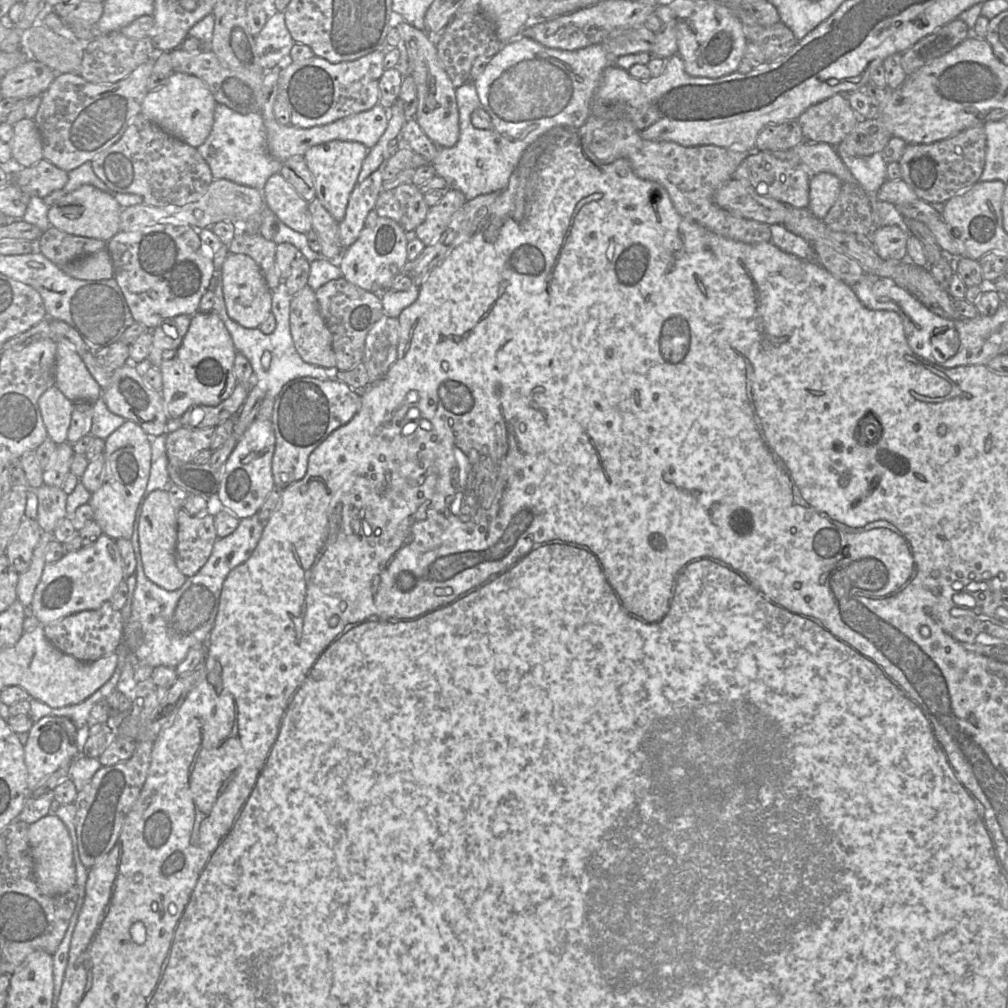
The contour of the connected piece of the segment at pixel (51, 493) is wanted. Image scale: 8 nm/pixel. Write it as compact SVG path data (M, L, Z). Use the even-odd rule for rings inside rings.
M42 485L36 490L38 497L38 513L36 521L42 532L53 532L56 524L66 518L68 494L62 487Z

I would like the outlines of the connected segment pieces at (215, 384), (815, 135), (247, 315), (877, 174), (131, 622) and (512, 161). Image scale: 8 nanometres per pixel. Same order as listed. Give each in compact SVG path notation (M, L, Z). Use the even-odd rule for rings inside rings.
M214 311L197 312L191 316L189 329L171 359L158 368L162 375L161 396L167 420L181 417L194 406L216 406L227 399L238 381L233 367L237 350L219 315Z
M835 94L807 108L797 119L805 142L838 144L859 121L849 101Z
M229 253L222 265L221 279L229 317L245 328L258 328L272 313L272 291L269 289L259 265L246 254Z
M877 152L870 156L853 157L840 156L844 164L858 181L866 193L872 209L875 231L881 227L881 217L878 213L879 200L877 193L887 179L887 163L882 153Z
M257 513L252 517L240 519L232 534L215 542L208 561L195 575L188 577L179 589L167 591L151 582L144 573L136 520L131 543L137 561L137 583L132 597L131 613L125 624L125 641L138 663L152 668L175 668L191 648L205 645L215 624L223 584L230 572L246 562L255 551L265 523L258 519Z
M519 36L514 38L507 43L504 43L501 49L489 59L489 62L486 65L484 71L478 76L474 81L467 82L462 86L455 89L457 107L459 112L459 138L457 143L453 147L438 147L437 156L433 161L433 166L439 177L443 178L450 189L454 189L463 193L467 201L478 197L480 195L491 194L494 192L502 191L509 183L510 177L519 165L519 162L528 149L534 142L536 142L541 136L546 132L551 130L554 127L570 127L576 130L581 130L585 124L587 118L590 116L590 106L593 100L593 97L597 91L597 88L601 82L603 72L605 68L611 65L617 65L620 68L625 69L626 71L630 69L635 64L647 64L651 60L651 53L641 52L636 54L628 54L614 58L609 54L601 44L592 44L587 47L577 49L577 50L560 50L555 48L545 47L542 44L534 41L533 39ZM482 108L491 119L491 128L490 129L478 129L474 127L471 123L471 114L475 109Z

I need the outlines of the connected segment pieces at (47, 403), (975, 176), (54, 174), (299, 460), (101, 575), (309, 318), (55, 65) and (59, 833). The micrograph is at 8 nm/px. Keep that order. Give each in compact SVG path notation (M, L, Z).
M53 386L40 396L38 406L47 437L57 445L67 442L74 403Z
M976 125L957 135L932 144L909 144L898 164L901 179L919 199L928 203L945 203L980 181L985 166L986 133L984 125Z
M44 158L33 166L13 170L13 182L26 194L40 198L64 188L68 180L67 171Z
M300 377L289 381L274 398L270 418L275 435L272 475L275 490L301 480L312 452L336 429L350 422L362 406L362 391L337 378Z
M102 534L93 544L46 564L30 608L42 625L48 625L81 611L98 609L108 602L123 580L123 563L116 540Z
M308 285L292 296L290 332L295 348L305 362L324 368L336 366L332 334L320 315L315 291Z
M42 24L35 25L19 33L22 50L29 53L32 60L43 63L58 74L76 73L81 66L84 43L79 39L72 40L64 35L60 35Z
M48 814L29 825L28 841L40 892L47 896L67 893L76 883L76 865L74 846L66 825L56 815Z

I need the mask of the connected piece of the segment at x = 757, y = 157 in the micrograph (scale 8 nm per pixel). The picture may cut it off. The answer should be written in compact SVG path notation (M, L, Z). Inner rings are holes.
M753 151L737 167L731 179L747 183L763 196L795 208L808 208L811 174L801 165L776 158L770 151Z

